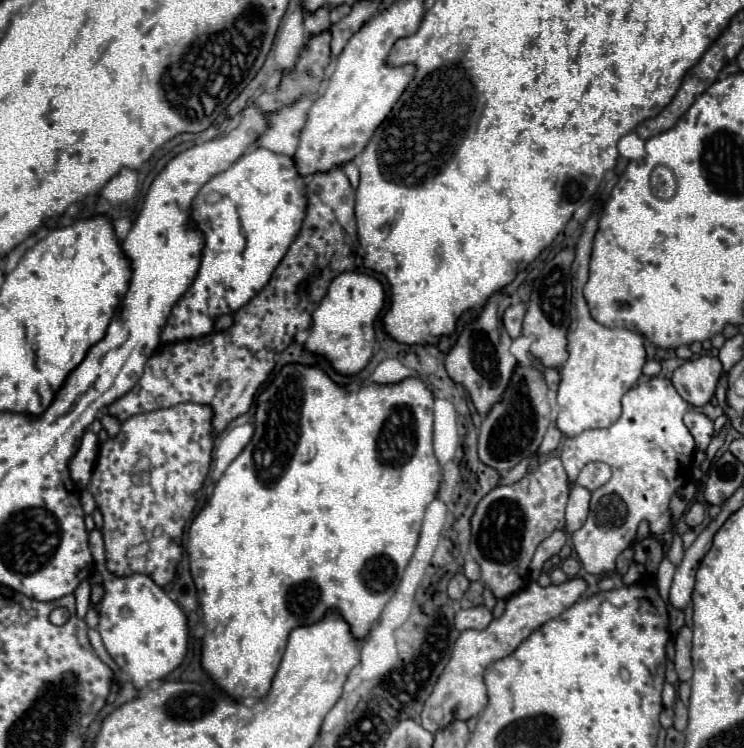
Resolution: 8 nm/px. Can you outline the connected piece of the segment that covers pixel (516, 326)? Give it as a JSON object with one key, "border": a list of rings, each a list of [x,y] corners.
{"border":[[[521,302],[521,304],[515,304],[515,306],[509,306],[505,310],[505,316],[503,316],[503,324],[505,324],[505,330],[511,338],[519,338],[521,336],[521,324],[523,324],[523,316],[527,312],[527,306]]]}

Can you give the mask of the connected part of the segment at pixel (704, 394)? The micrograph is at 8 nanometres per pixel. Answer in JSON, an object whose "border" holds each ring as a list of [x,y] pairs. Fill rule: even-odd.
{"border":[[[699,356],[693,360],[687,360],[681,364],[673,376],[671,382],[679,396],[687,400],[689,406],[701,408],[705,406],[717,386],[717,380],[721,376],[721,362],[715,356]]]}

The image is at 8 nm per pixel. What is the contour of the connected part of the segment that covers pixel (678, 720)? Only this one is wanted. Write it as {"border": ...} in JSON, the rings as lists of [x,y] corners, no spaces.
{"border":[[[677,700],[675,702],[675,730],[683,732],[685,728],[687,728],[687,706],[681,700]]]}

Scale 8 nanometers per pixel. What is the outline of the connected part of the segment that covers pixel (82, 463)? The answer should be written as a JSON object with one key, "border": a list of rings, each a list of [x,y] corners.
{"border":[[[87,430],[83,434],[79,452],[73,456],[73,460],[69,464],[71,478],[81,490],[85,490],[89,480],[91,480],[91,472],[93,472],[93,466],[95,466],[95,460],[97,460],[97,450],[99,450],[99,438],[91,430]]]}

